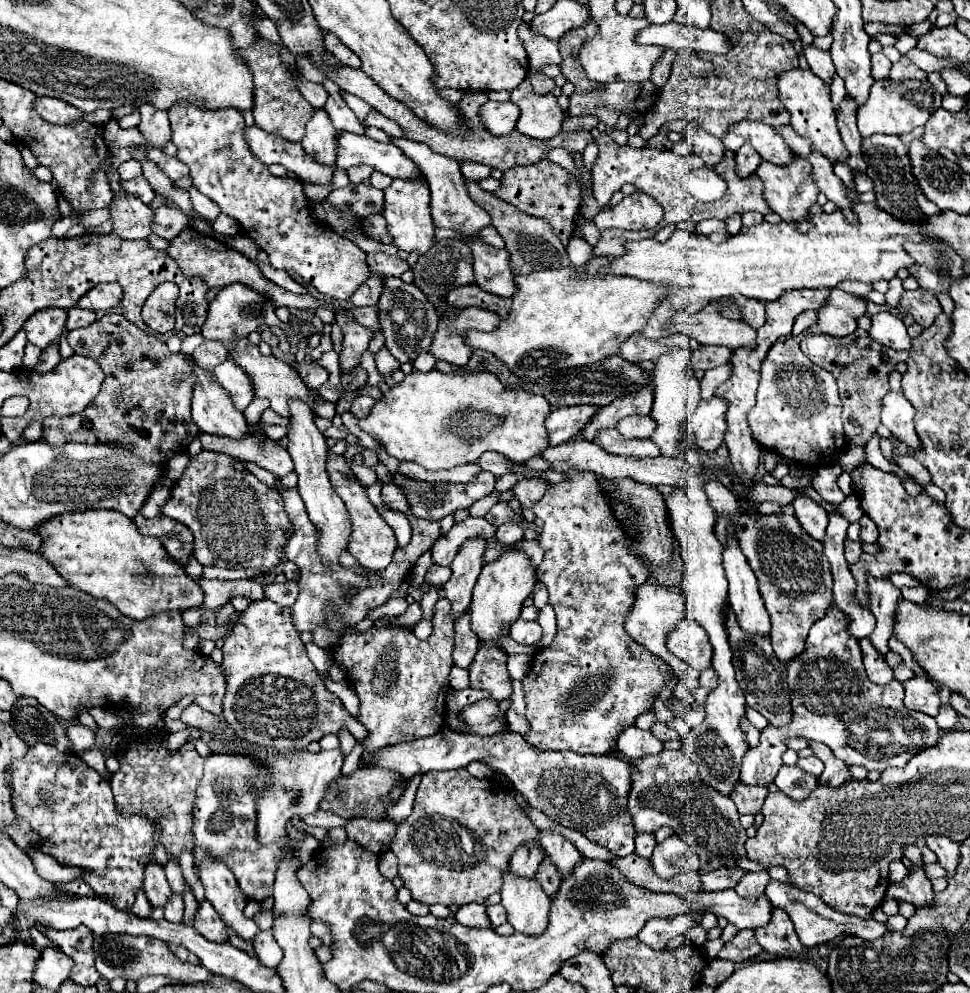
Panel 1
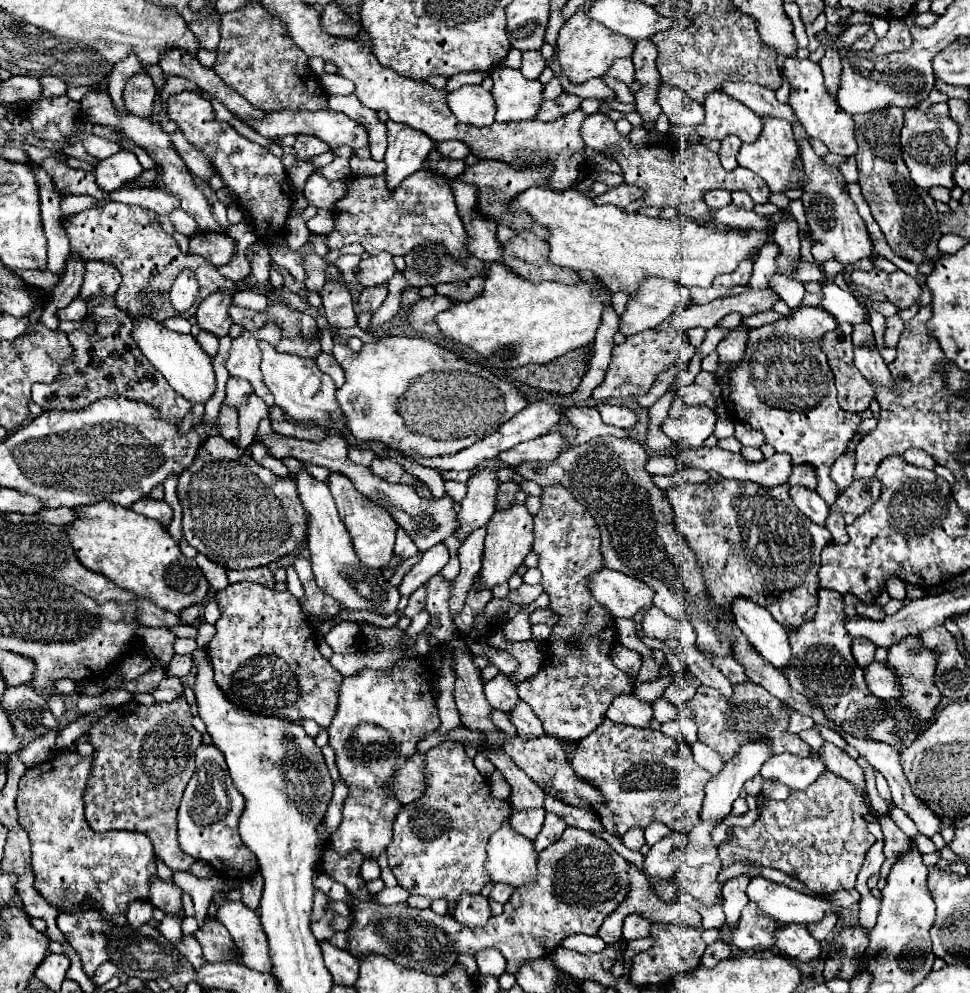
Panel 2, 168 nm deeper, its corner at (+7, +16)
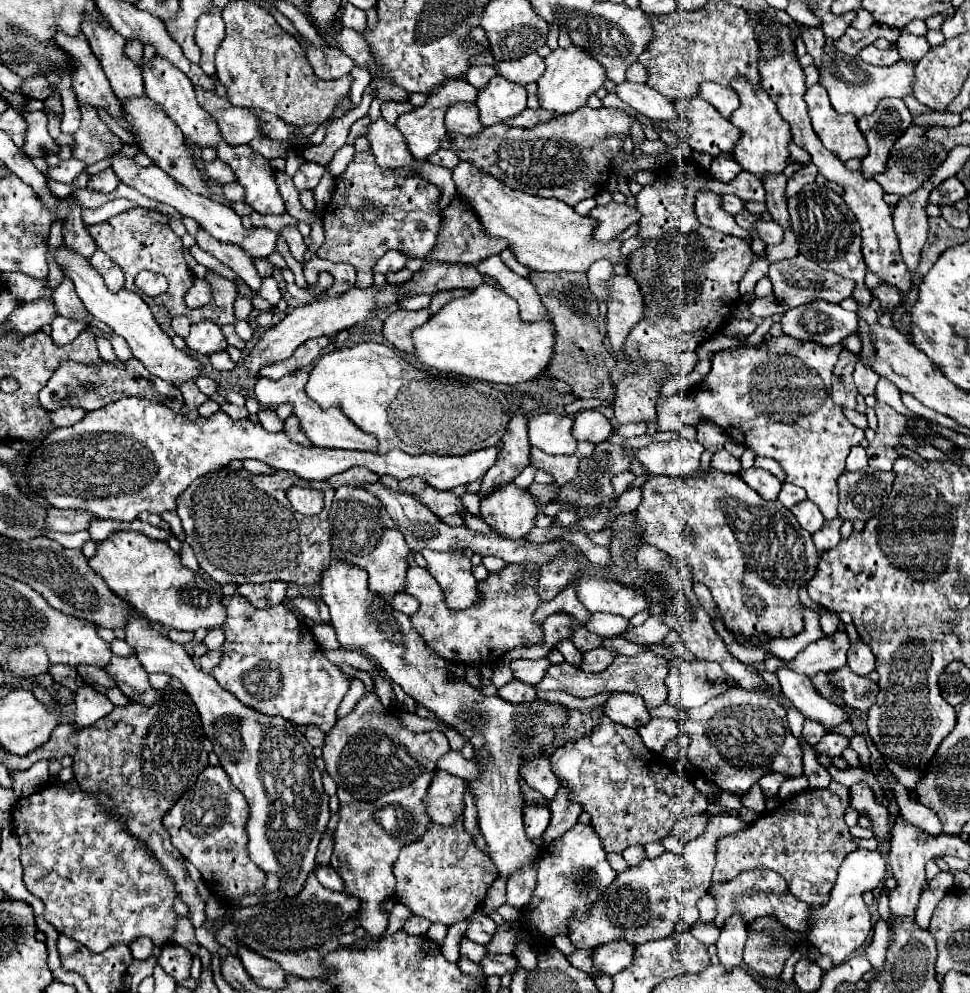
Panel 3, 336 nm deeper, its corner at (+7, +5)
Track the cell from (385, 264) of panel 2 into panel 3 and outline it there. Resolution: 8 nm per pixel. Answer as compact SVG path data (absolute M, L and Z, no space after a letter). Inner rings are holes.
M388 251L384 253L384 257L376 263L374 267L374 273L390 273L390 271L400 271L404 269L408 257L406 255L400 255L400 251Z

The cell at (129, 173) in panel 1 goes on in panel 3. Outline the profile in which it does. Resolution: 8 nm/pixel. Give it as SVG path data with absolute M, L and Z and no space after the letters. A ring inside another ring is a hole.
M68 159L68 161L60 161L56 167L50 167L46 171L48 179L54 181L62 181L62 183L72 183L74 177L78 177L84 171L84 163L78 159Z

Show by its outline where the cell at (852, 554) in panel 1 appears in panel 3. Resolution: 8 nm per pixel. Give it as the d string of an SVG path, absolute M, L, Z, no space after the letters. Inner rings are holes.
M836 517L832 521L826 521L824 527L812 535L814 537L814 545L816 545L818 551L828 551L828 549L832 549L832 547L838 545L842 523L844 521L840 517Z

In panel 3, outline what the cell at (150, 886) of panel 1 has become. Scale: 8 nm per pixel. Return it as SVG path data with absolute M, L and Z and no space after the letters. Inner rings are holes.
M178 919L178 925L176 925L176 931L174 931L174 943L184 947L186 951L190 951L192 955L198 953L200 949L200 943L196 941L196 935L194 935L194 927L188 919Z

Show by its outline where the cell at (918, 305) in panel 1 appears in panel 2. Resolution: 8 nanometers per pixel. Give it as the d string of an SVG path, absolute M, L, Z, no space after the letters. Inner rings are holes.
M854 270L852 280L856 284L872 288L874 292L882 292L890 302L898 304L898 308L902 310L918 304L922 294L922 288L918 286L918 282L902 270L896 270L892 274L882 270L872 270L872 272Z

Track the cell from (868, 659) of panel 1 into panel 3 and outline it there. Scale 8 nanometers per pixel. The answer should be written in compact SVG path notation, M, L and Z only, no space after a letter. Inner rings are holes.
M850 623L846 625L846 633L850 639L850 649L848 649L848 667L858 673L858 675L868 675L874 671L874 655L866 643L862 643L856 627Z

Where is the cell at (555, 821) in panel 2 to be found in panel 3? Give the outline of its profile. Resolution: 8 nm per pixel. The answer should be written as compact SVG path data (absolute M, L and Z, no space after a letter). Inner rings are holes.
M562 785L558 789L558 793L556 793L556 799L548 807L550 807L552 819L550 819L550 825L548 825L546 833L542 835L544 845L550 843L552 839L558 839L564 831L568 831L578 821L578 815L582 813L582 807L578 803L570 803L568 789L562 787Z

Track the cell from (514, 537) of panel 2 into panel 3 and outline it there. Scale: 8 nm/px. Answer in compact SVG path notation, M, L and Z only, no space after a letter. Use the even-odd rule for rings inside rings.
M510 481L480 497L480 513L482 519L500 531L502 537L522 539L534 527L538 509L528 489L522 489Z

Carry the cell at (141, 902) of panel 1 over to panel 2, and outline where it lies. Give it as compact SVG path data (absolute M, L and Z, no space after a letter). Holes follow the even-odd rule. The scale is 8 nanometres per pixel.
M136 900L132 906L128 906L128 924L132 928L138 928L140 924L146 924L146 920L152 916L152 904L144 900Z

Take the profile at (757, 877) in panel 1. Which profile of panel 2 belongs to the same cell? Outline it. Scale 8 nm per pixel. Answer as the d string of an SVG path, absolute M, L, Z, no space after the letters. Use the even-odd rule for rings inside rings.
M746 874L742 876L736 876L732 880L728 880L724 886L722 886L722 896L724 896L724 904L722 904L722 910L726 914L726 924L720 928L720 940L728 938L728 926L734 926L740 918L740 912L742 908L746 906L748 902L748 896L746 896L746 886L748 886L750 878Z

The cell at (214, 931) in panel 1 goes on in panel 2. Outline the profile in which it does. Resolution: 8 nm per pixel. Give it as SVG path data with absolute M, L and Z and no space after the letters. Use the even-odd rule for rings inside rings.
M208 916L194 936L202 944L206 960L210 960L210 962L234 960L234 956L230 952L234 952L236 946L232 942L228 930L224 928L224 924L220 924L214 916Z

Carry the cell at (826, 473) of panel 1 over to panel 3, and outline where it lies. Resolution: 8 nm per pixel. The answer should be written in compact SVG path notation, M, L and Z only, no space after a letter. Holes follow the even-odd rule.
M784 483L782 485L782 491L778 493L778 501L786 507L786 509L792 509L796 503L804 501L806 499L806 491L792 485L792 483Z

